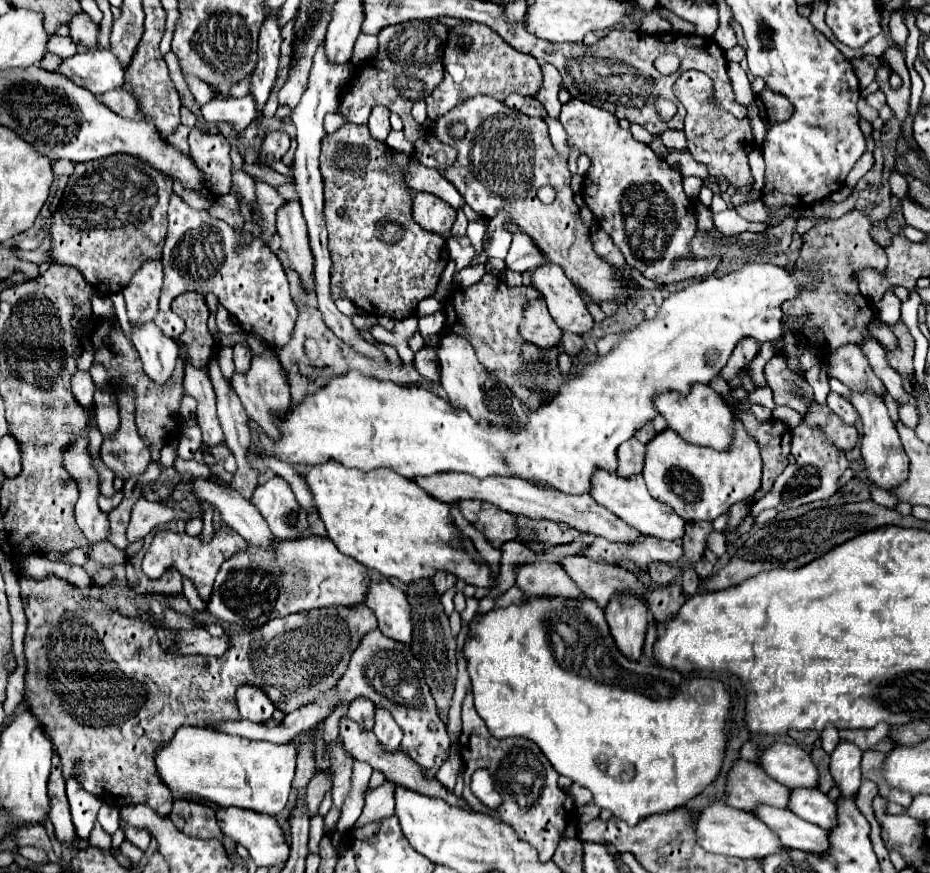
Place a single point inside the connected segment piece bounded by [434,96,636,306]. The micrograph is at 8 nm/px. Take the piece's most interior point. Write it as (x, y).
(506, 156)

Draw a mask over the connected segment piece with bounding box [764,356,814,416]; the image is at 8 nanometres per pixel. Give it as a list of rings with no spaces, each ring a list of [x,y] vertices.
[[[776,356],[766,364],[766,370],[770,376],[774,374],[774,382],[772,382],[772,392],[774,392],[774,400],[778,406],[788,406],[792,410],[796,410],[800,416],[804,416],[808,412],[808,408],[814,404],[814,396],[812,396],[812,388],[810,384],[794,374],[792,370],[788,370],[786,366],[786,358],[784,356]]]

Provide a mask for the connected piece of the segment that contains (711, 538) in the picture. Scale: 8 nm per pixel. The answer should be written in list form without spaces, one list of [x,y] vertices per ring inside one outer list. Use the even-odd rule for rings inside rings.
[[[710,532],[708,538],[706,538],[706,544],[708,548],[716,554],[716,556],[722,556],[726,552],[726,542],[724,542],[724,534],[718,534],[718,532]]]

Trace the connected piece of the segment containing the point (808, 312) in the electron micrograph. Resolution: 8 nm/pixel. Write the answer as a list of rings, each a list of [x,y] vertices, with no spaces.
[[[852,210],[838,220],[826,220],[824,224],[814,226],[802,236],[803,245],[796,265],[803,268],[804,264],[811,264],[812,254],[828,254],[824,258],[824,268],[828,269],[823,269],[822,284],[816,292],[800,292],[798,300],[792,300],[782,308],[786,316],[808,316],[808,320],[800,328],[802,334],[822,330],[822,354],[828,354],[846,344],[862,346],[872,338],[870,324],[876,320],[876,314],[874,308],[870,308],[868,300],[860,294],[856,274],[864,268],[874,268],[882,274],[886,270],[888,258],[886,252],[870,238],[870,226],[872,222],[864,214]]]

